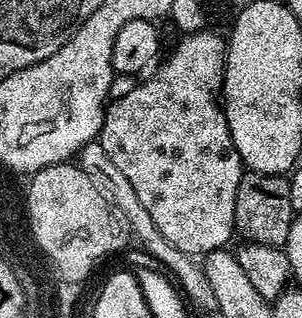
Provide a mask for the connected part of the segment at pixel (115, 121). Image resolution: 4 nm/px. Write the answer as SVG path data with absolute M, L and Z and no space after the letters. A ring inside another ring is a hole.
M202 30L200 32L191 32L182 35L177 45L169 52L169 57L165 61L162 59L160 63L156 65L157 73L154 74L150 80L142 79L137 83L133 90L125 98L119 98L118 100L112 101L105 109L105 121L101 127L101 134L99 137L99 142L103 146L103 150L107 150L107 158L111 158L111 162L115 162L115 166L119 166L119 171L127 178L127 182L131 182L131 187L135 189L135 195L139 197L139 202L143 202L143 207L147 209L147 214L151 214L151 222L155 222L155 226L159 226L159 234L163 234L163 238L167 238L167 242L171 242L171 246L175 246L175 250L183 250L187 255L194 258L204 258L209 252L214 252L220 248L226 247L230 242L229 239L234 239L235 229L233 223L235 222L235 194L239 194L239 182L241 181L243 175L243 165L241 159L239 158L239 150L235 150L235 142L231 138L231 130L227 126L227 118L225 117L225 110L223 107L223 85L225 82L225 49L227 47L226 41L221 40L216 36L215 33L209 32L210 30Z

